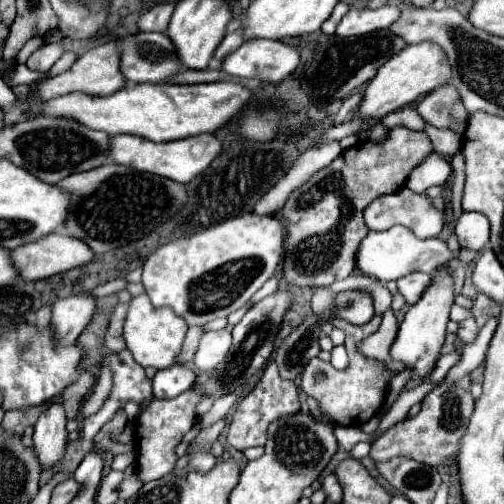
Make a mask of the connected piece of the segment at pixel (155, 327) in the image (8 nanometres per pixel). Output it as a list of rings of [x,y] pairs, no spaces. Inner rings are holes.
[[[148,295],[132,297],[124,323],[124,339],[126,339],[126,347],[132,351],[134,361],[138,365],[154,367],[154,369],[166,369],[176,365],[186,331],[188,325],[184,323],[184,319],[174,315],[170,307],[152,307]]]

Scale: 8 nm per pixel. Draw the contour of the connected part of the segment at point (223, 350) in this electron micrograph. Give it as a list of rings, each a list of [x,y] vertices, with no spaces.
[[[228,329],[204,333],[198,345],[198,351],[194,355],[194,365],[200,371],[212,371],[228,353],[230,343],[232,343],[232,335]]]

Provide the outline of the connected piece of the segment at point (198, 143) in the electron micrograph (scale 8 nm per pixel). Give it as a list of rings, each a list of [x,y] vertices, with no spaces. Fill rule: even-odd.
[[[116,135],[110,137],[108,157],[112,163],[136,167],[138,171],[148,171],[152,175],[164,175],[166,179],[176,179],[178,183],[188,183],[210,165],[210,161],[220,153],[220,147],[222,145],[214,135],[194,135],[192,139],[176,139],[168,143],[154,143],[136,135]]]

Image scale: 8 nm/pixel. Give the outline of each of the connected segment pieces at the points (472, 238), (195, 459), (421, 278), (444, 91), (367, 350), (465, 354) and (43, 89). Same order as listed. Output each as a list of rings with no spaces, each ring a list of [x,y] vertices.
[[[462,213],[462,217],[456,223],[454,233],[462,249],[480,251],[488,243],[490,225],[482,213]]]
[[[194,453],[192,455],[192,461],[190,461],[190,467],[196,469],[196,471],[210,471],[216,463],[216,457],[214,455],[208,455],[208,453]]]
[[[410,273],[402,279],[398,279],[398,291],[404,295],[404,299],[408,301],[408,305],[414,305],[420,295],[424,293],[424,289],[428,289],[428,285],[432,283],[432,275],[428,273]]]
[[[452,85],[438,87],[416,105],[416,111],[426,123],[446,129],[450,127],[450,105],[454,99],[458,99],[458,91]]]
[[[386,309],[380,329],[376,333],[372,333],[370,337],[366,337],[364,341],[360,341],[356,347],[362,355],[372,357],[376,361],[382,361],[382,359],[392,361],[390,355],[388,355],[388,349],[390,349],[390,345],[396,337],[396,331],[398,331],[398,321],[396,321],[392,309]]]
[[[488,319],[488,323],[480,329],[478,337],[472,343],[464,343],[464,347],[462,347],[462,361],[458,365],[454,365],[446,373],[444,381],[452,381],[454,383],[454,381],[458,381],[460,377],[464,377],[468,373],[472,373],[476,367],[480,367],[484,363],[486,349],[488,349],[488,343],[490,343],[490,339],[492,339],[492,335],[496,331],[496,325],[498,325],[496,319]]]
[[[124,37],[110,39],[98,47],[92,47],[82,57],[78,57],[76,63],[66,73],[38,81],[38,97],[42,101],[48,101],[54,97],[60,97],[60,95],[68,95],[72,91],[82,91],[88,95],[110,95],[112,91],[122,89],[126,83],[124,75],[120,75],[120,43],[122,43],[122,39]]]

